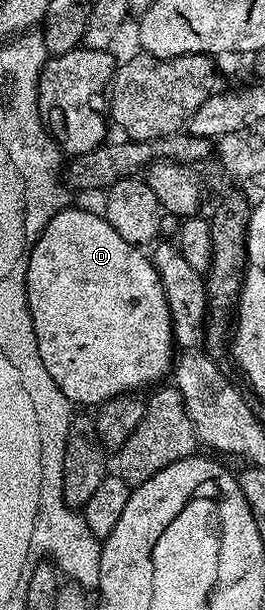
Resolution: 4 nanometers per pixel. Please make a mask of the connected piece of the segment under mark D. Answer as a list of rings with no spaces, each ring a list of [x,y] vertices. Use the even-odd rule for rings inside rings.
[[[63,207],[62,211],[55,214],[52,222],[44,226],[42,233],[38,235],[37,242],[32,246],[29,256],[26,257],[26,297],[30,303],[30,313],[34,323],[36,334],[36,346],[40,350],[40,358],[44,361],[44,370],[52,374],[52,382],[60,386],[60,390],[70,400],[71,405],[91,404],[97,406],[110,400],[114,396],[133,393],[135,390],[142,390],[145,384],[154,386],[159,383],[162,375],[169,373],[172,368],[172,361],[176,356],[176,345],[170,315],[168,314],[168,298],[164,298],[164,286],[154,269],[154,261],[149,255],[146,256],[141,247],[124,242],[116,230],[112,230],[110,223],[106,221],[105,215],[89,212],[86,208]]]

